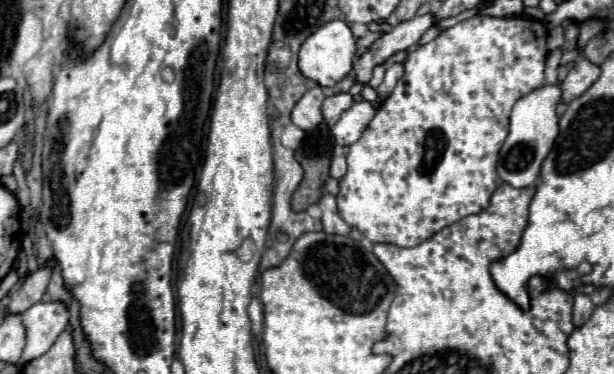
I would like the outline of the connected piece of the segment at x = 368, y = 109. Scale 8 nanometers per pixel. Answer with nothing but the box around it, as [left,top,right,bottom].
[333,102,375,146]

